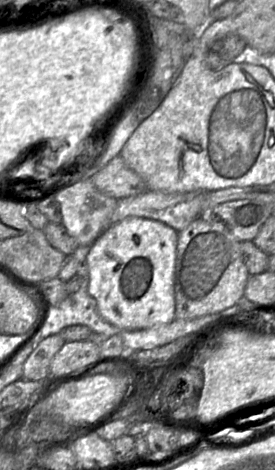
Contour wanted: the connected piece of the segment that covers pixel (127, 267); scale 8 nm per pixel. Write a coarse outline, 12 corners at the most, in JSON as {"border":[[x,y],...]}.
{"border":[[131,216],[89,246],[106,321],[175,319],[178,232]]}

